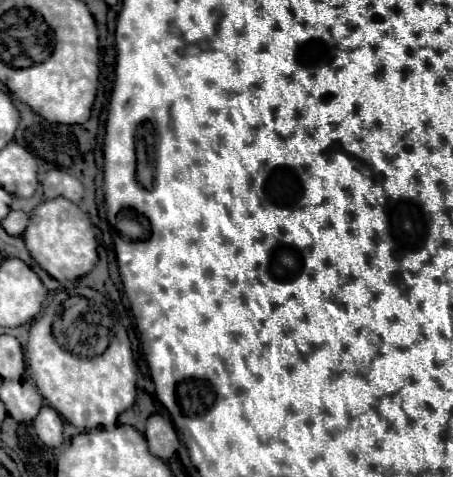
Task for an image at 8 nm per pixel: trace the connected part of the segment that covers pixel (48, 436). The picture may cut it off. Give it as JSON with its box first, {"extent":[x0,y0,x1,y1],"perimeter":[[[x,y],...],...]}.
{"extent":[33,405,63,447],"perimeter":[[[49,405],[41,407],[39,415],[33,419],[33,425],[35,425],[37,437],[47,447],[59,447],[63,443],[63,419],[53,407]]]}

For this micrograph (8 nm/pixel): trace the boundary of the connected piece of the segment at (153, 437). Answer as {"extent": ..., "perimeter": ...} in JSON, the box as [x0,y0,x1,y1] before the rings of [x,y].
{"extent":[145,415,179,461],"perimeter":[[[161,415],[149,417],[145,437],[149,443],[149,451],[163,461],[171,459],[175,451],[179,449],[179,439],[177,439],[173,423],[169,419],[163,419]]]}

